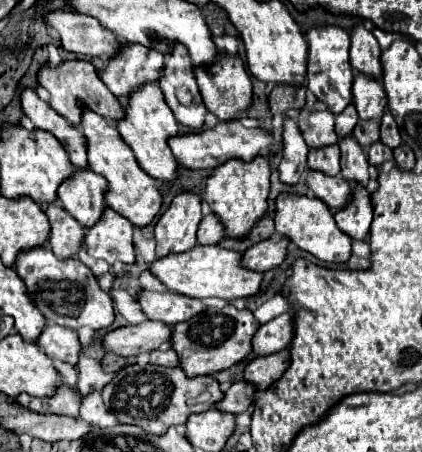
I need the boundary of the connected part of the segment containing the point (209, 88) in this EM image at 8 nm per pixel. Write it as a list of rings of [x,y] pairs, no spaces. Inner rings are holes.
[[[220,54],[218,62],[206,70],[196,68],[196,80],[198,80],[198,88],[202,94],[202,100],[206,104],[206,108],[218,116],[218,120],[236,120],[240,112],[248,110],[252,104],[252,82],[248,72],[244,70],[244,64],[238,56],[226,56]]]

